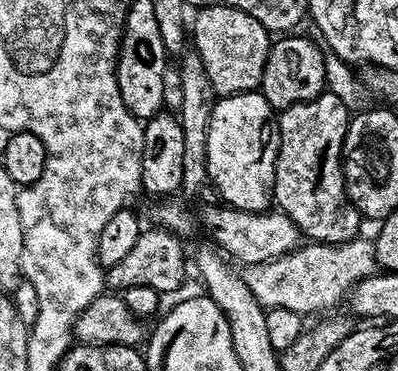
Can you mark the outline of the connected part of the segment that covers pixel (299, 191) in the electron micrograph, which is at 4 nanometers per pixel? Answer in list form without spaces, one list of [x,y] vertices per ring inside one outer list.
[[[324,91],[305,103],[282,110],[277,117],[279,130],[279,154],[275,164],[274,204],[278,212],[289,217],[304,238],[320,245],[340,245],[360,236],[359,208],[347,198],[347,184],[343,182],[343,140],[347,134],[349,110],[337,95]]]

